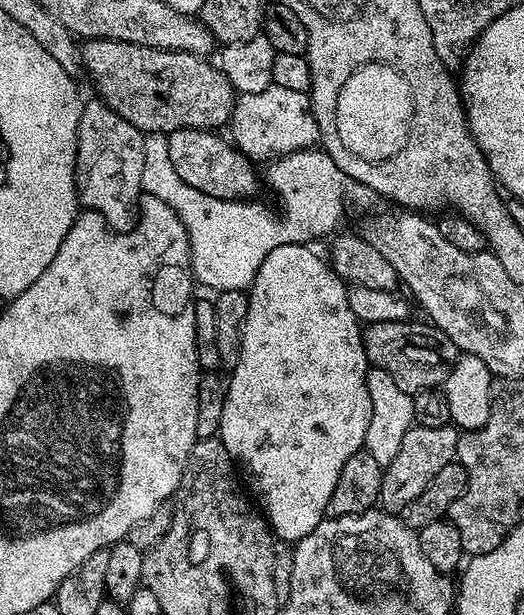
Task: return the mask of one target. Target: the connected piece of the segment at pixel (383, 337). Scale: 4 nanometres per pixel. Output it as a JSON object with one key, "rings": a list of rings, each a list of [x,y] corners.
{"rings":[[[414,319],[372,322],[361,332],[369,366],[388,373],[398,389],[410,396],[422,390],[439,388],[460,355],[444,333],[429,322],[423,322],[418,323]]]}

